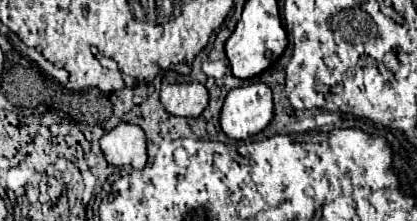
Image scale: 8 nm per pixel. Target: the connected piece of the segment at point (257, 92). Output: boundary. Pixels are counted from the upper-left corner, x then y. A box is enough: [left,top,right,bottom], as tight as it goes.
[221,83,273,139]

